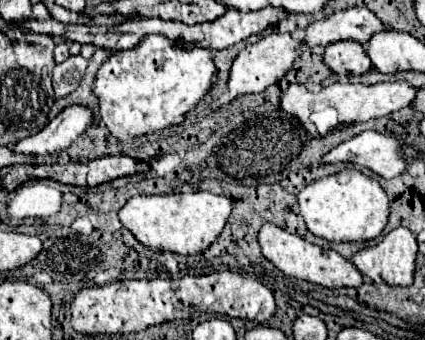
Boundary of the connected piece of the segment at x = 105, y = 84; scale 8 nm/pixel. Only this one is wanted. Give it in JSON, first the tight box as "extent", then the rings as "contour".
{"extent":[95,35,215,139],"contour":[[[147,35],[139,47],[113,53],[95,77],[99,121],[117,139],[133,139],[179,123],[209,91],[215,65],[207,49],[183,49],[163,35]]]}

